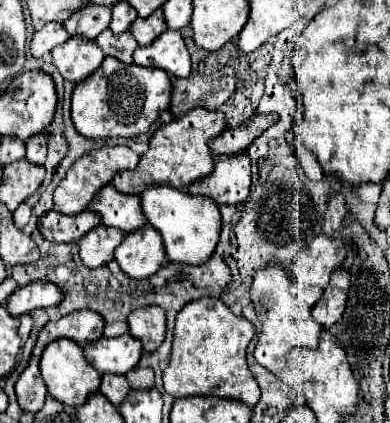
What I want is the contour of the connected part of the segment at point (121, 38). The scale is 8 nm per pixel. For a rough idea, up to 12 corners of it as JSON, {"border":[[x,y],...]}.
{"border":[[101,32],[95,42],[105,56],[133,62],[137,40],[131,32]]}

